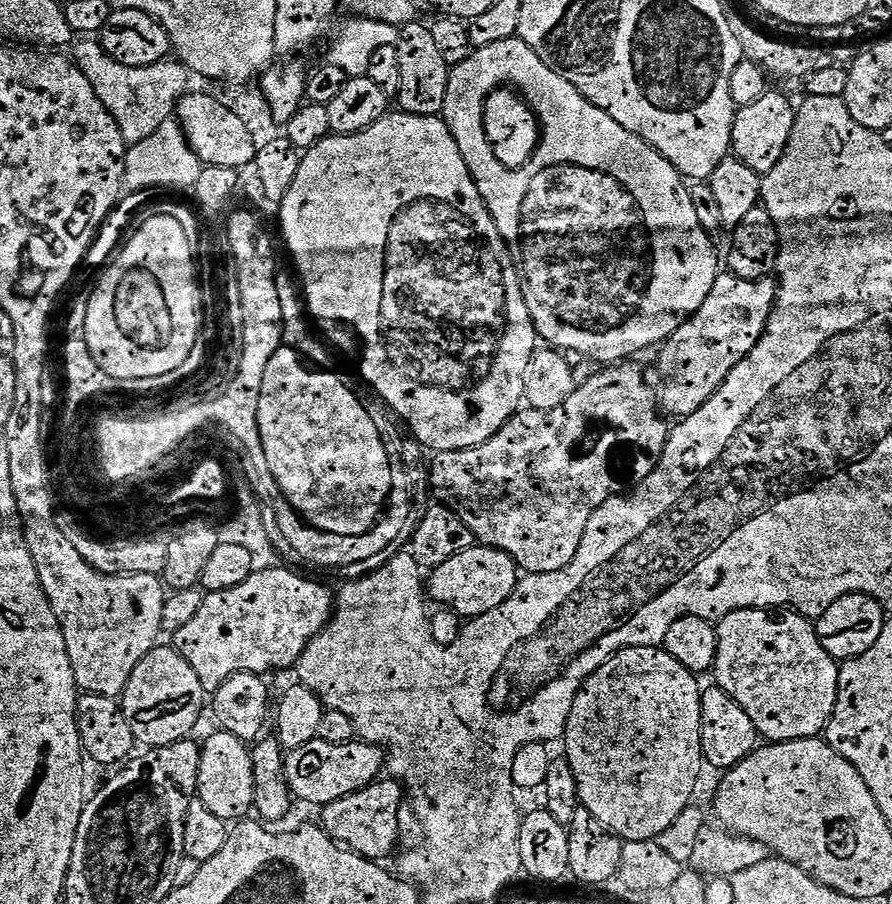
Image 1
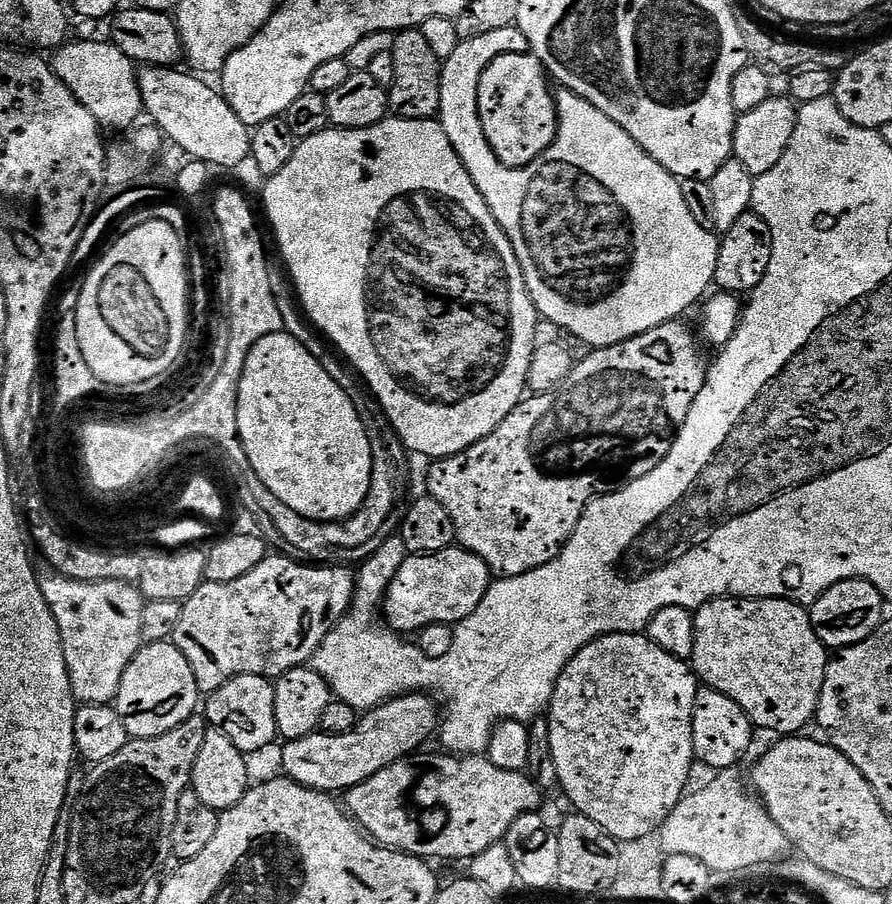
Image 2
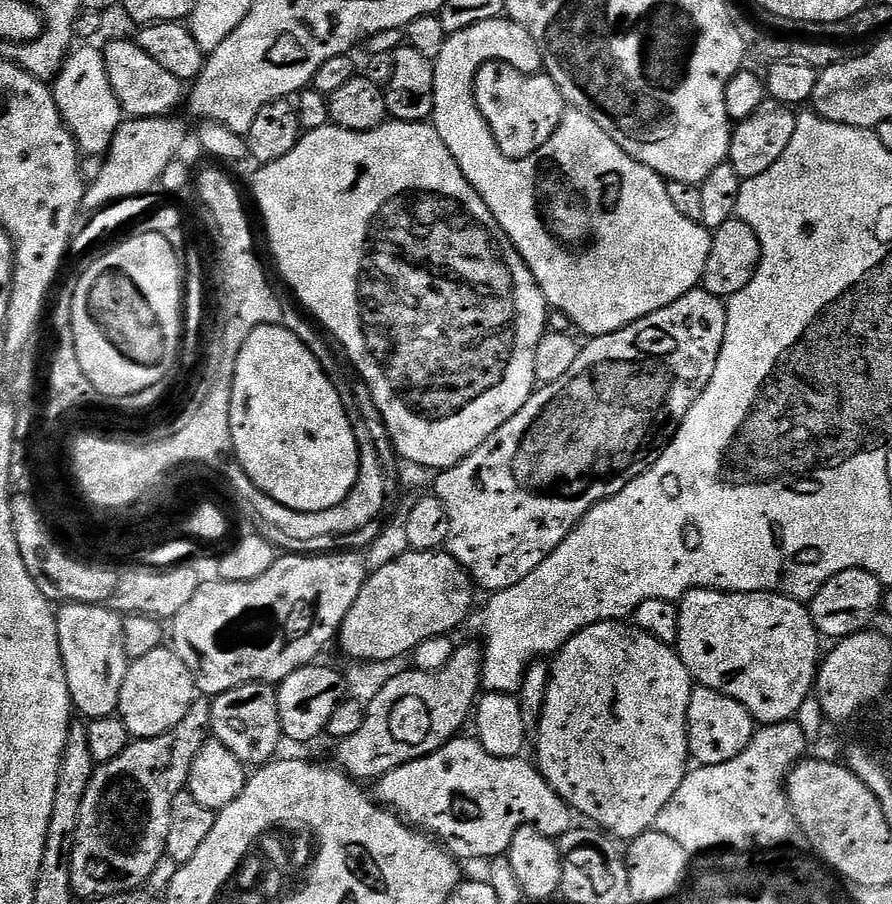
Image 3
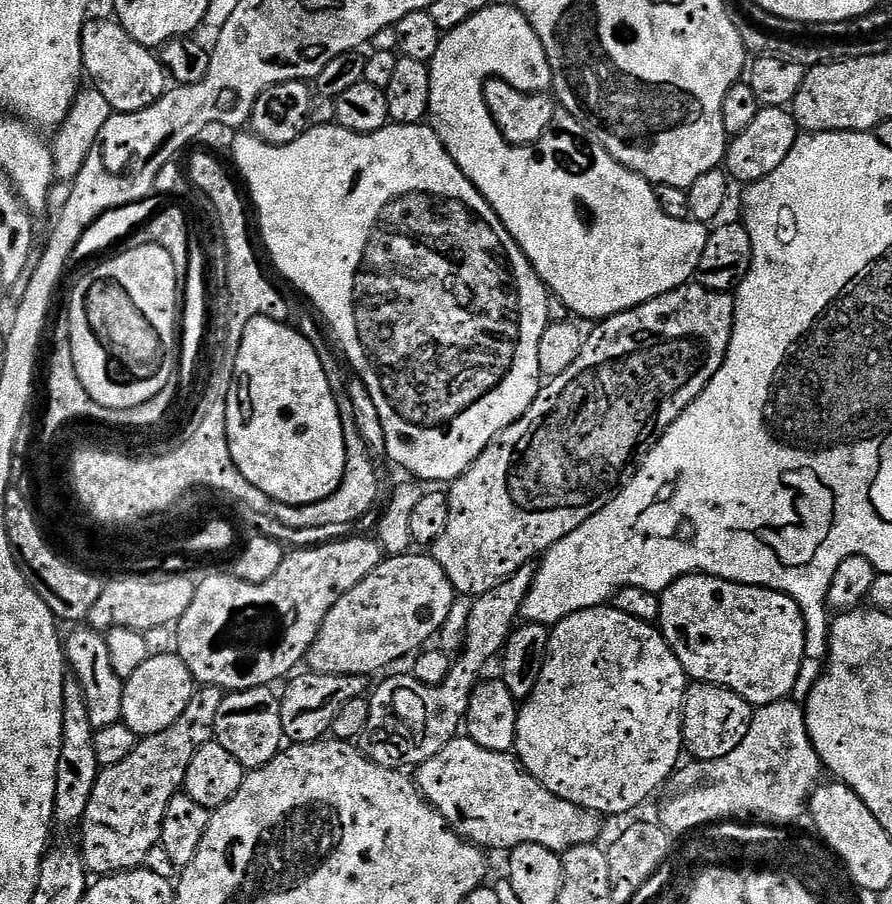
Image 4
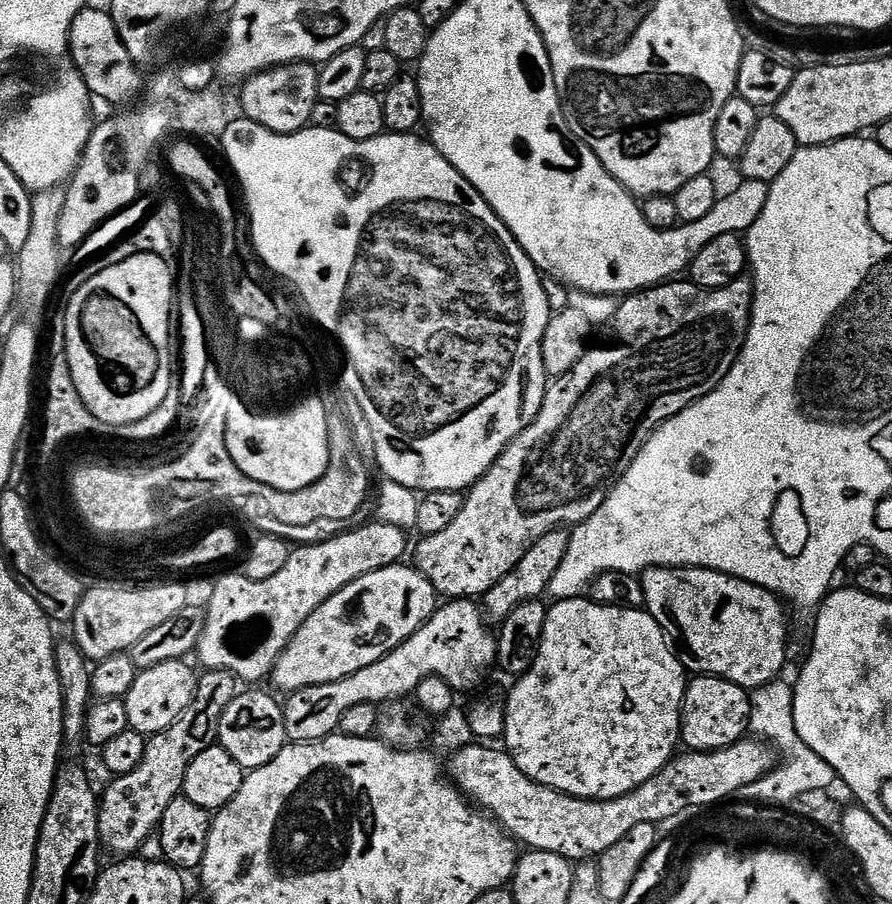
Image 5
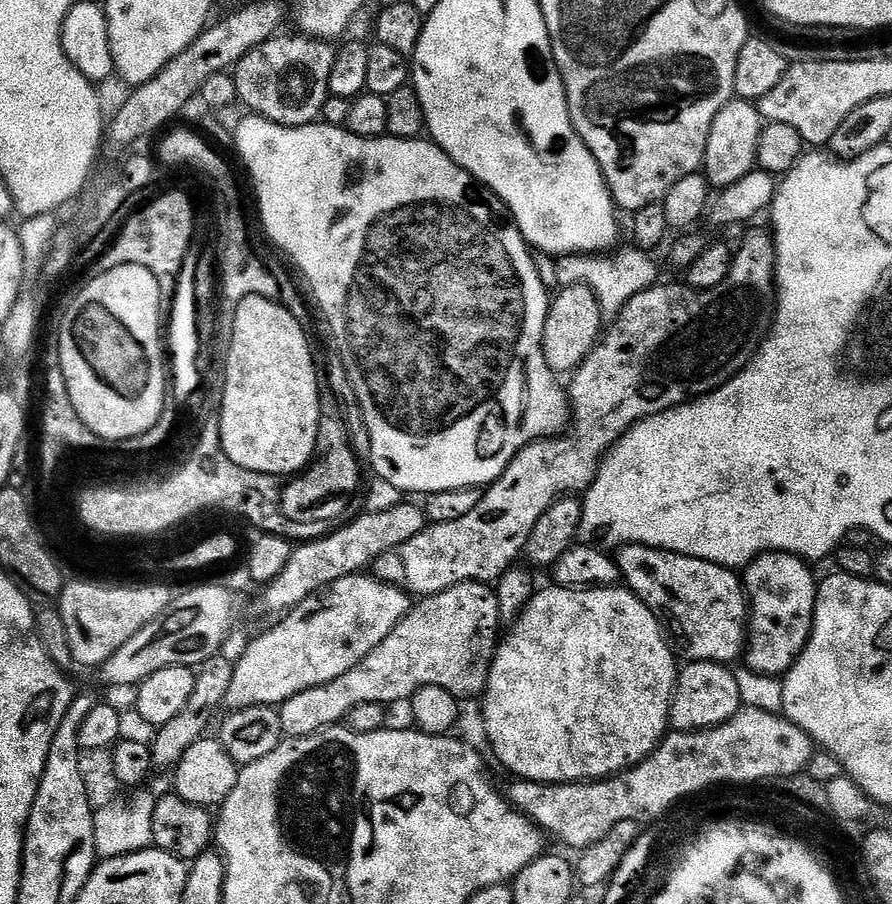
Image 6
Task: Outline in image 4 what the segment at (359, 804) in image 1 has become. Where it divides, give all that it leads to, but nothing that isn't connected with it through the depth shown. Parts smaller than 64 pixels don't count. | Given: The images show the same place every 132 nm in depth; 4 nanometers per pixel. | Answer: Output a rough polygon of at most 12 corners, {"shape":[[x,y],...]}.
{"shape":[[469,738],[415,769],[445,825],[485,850],[563,854],[597,813]]}

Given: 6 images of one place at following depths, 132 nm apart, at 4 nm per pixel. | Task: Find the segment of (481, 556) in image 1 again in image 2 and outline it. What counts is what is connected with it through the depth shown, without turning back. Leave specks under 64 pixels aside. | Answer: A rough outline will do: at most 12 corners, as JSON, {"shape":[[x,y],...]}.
{"shape":[[462,547],[409,554],[382,612],[400,634],[455,626],[494,573]]}

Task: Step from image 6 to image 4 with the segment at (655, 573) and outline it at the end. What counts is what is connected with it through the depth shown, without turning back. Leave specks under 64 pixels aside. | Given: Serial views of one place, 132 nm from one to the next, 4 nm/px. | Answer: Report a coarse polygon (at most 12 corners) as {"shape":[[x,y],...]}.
{"shape":[[703,574],[658,627],[689,678],[756,708],[793,695],[794,598]]}

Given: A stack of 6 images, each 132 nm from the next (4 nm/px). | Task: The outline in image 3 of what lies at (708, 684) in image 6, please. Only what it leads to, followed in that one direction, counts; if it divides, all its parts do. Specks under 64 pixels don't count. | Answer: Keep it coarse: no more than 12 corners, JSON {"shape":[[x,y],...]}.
{"shape":[[693,687],[688,751],[700,766],[738,758],[754,721],[718,690]]}

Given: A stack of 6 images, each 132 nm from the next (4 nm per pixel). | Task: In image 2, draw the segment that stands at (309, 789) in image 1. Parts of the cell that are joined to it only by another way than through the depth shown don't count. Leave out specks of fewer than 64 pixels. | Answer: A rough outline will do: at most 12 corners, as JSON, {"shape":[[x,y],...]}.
{"shape":[[427,695],[373,708],[346,734],[283,745],[283,775],[343,794],[437,728]]}

